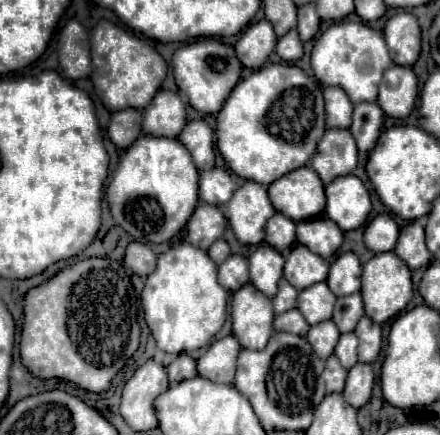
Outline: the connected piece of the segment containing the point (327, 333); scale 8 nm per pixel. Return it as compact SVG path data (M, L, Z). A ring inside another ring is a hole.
M332 320L318 322L318 324L310 326L310 332L306 336L314 354L318 354L318 358L322 358L322 360L326 360L334 352L338 338L340 338L340 330L334 326Z

